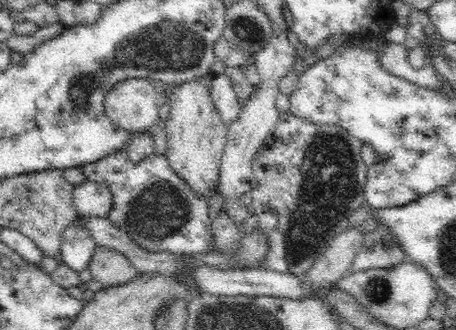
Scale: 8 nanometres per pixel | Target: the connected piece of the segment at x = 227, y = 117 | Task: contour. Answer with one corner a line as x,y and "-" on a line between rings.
217,74
211,80
210,98
220,113
221,121
228,126
238,118
240,108
246,104
246,100
238,100
234,85
230,77
224,74

